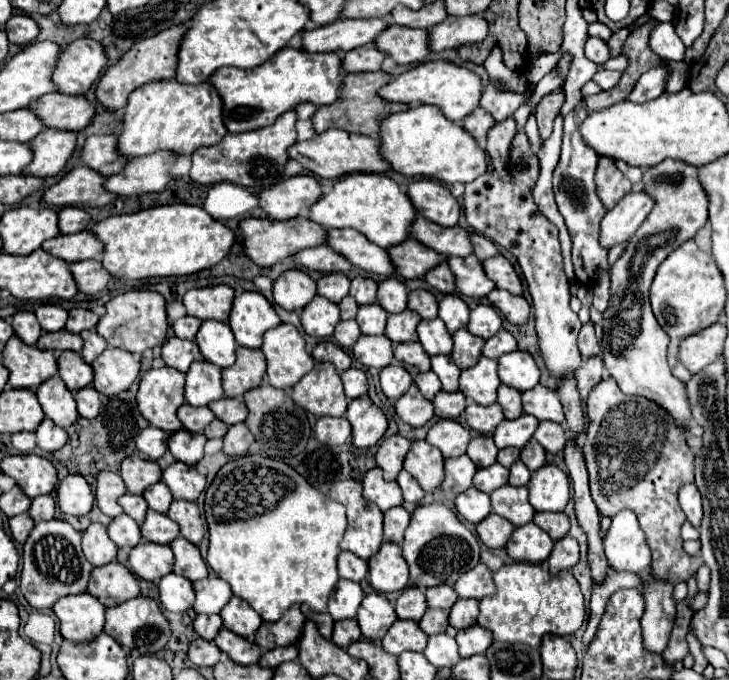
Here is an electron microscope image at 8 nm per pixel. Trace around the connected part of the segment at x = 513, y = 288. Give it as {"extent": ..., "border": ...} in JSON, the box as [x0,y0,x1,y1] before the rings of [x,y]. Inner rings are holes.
{"extent":[482,255,522,295],"border":[[[494,255],[490,259],[484,259],[482,267],[484,267],[484,273],[496,283],[498,289],[506,289],[514,295],[522,295],[520,277],[516,275],[512,263],[504,255]]]}

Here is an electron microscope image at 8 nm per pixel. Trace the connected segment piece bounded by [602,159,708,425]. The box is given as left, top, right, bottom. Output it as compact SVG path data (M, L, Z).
M662 161L654 167L644 169L642 191L654 199L654 209L638 227L634 237L626 243L624 253L610 269L612 273L612 297L604 311L604 363L608 373L616 379L618 387L628 395L642 395L654 399L660 407L670 411L678 425L688 425L690 405L686 403L684 383L678 381L668 367L668 335L656 323L648 301L648 289L656 275L658 265L674 251L674 247L692 239L700 227L706 223L708 199L698 183L698 169L678 161Z

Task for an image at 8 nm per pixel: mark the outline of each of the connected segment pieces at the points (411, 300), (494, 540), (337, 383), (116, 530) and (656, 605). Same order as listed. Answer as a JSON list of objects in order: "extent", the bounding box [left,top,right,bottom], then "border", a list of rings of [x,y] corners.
[{"extent":[408,289,438,319],"border":[[[416,289],[408,297],[408,309],[416,311],[422,319],[434,319],[434,317],[438,317],[436,295],[426,289]]]},{"extent":[476,513,514,549],"border":[[[490,513],[484,521],[480,521],[476,525],[476,531],[478,531],[478,537],[482,539],[482,543],[486,547],[494,549],[494,547],[504,547],[508,543],[508,539],[514,531],[514,525],[508,519],[500,517],[496,513]]]},{"extent":[292,363,348,417],"border":[[[316,363],[314,369],[294,385],[292,399],[316,417],[342,417],[348,407],[340,375],[332,363]]]},{"extent":[108,513,142,547],"border":[[[126,513],[112,519],[112,523],[108,525],[108,537],[118,547],[136,547],[142,541],[138,523],[132,517],[128,517]]]},{"extent":[641,577,676,653],"border":[[[646,577],[646,591],[642,591],[645,611],[641,619],[644,647],[650,653],[662,653],[668,645],[670,631],[676,619],[676,601],[672,597],[674,585]]]}]

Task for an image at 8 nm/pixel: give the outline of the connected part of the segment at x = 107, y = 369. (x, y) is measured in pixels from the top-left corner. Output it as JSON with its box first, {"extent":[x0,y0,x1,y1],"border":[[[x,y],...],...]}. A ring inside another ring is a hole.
{"extent":[92,347,140,395],"border":[[[108,347],[92,363],[94,389],[104,395],[118,395],[126,391],[140,373],[140,363],[132,353]]]}

